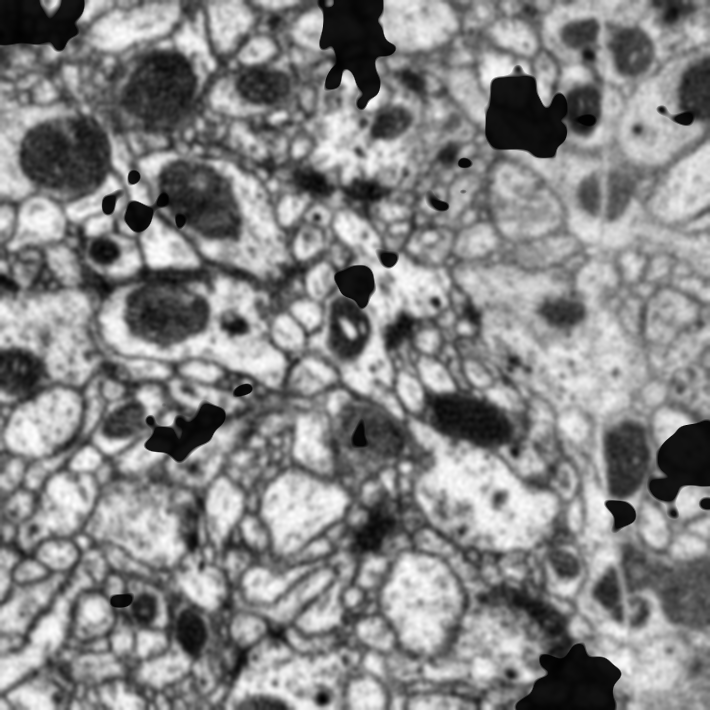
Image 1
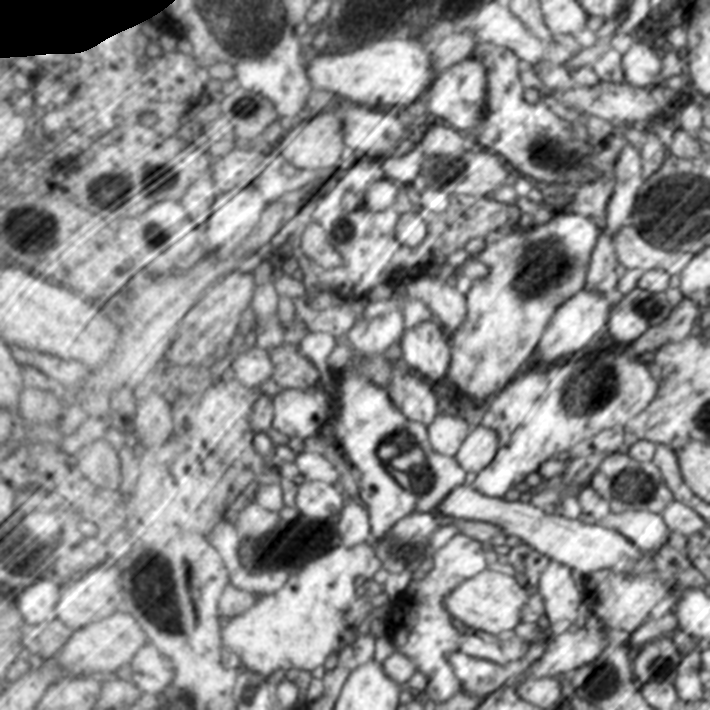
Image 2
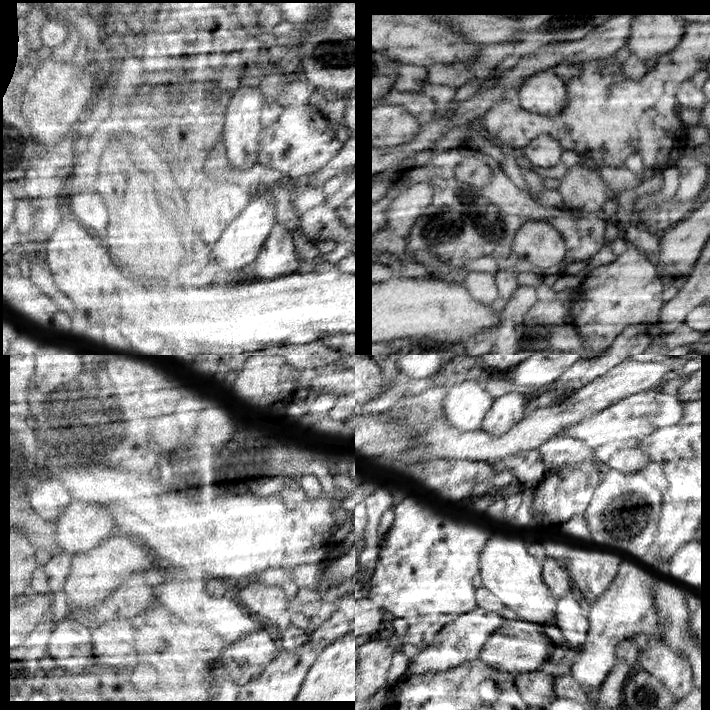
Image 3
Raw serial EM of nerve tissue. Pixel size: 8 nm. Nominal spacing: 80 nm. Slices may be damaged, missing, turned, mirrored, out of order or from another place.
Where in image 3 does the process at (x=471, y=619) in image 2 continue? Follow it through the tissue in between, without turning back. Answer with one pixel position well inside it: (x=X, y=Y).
(x=513, y=576)

